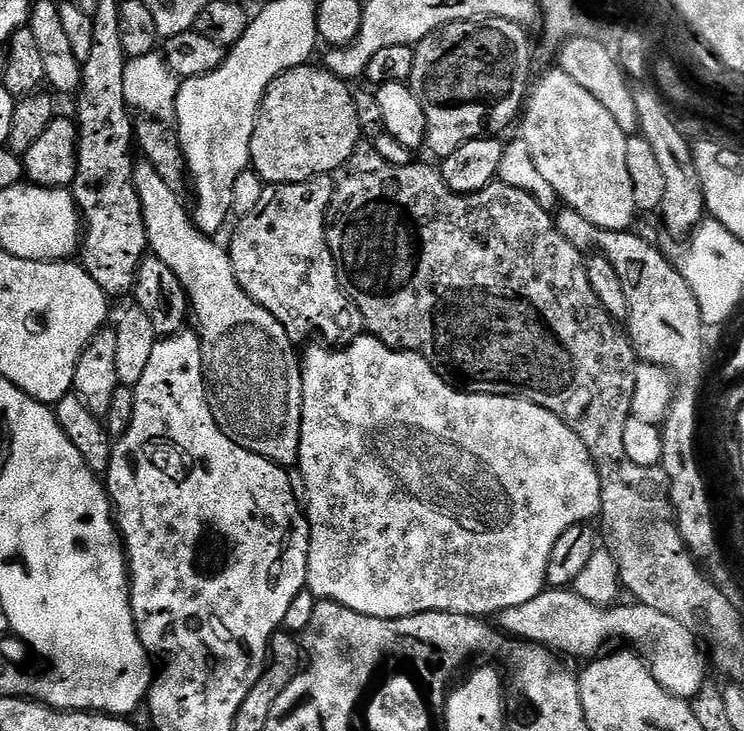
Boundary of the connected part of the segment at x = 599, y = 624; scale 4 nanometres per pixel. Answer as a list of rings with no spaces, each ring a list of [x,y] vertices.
[[[545,590],[534,598],[524,600],[522,606],[507,608],[505,612],[499,613],[499,627],[509,637],[543,644],[544,647],[551,648],[553,652],[565,657],[592,658],[600,652],[598,650],[603,644],[608,644],[611,640],[625,640],[628,643],[625,645],[631,646],[643,657],[653,678],[670,696],[691,701],[709,679],[710,660],[701,641],[676,619],[669,618],[650,606],[642,606],[635,602],[624,603],[620,602],[615,606],[591,604],[575,590]]]

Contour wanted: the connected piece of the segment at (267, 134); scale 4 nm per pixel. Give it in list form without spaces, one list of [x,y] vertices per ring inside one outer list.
[[[323,66],[292,68],[284,72],[266,90],[260,113],[256,116],[254,134],[250,142],[251,171],[260,175],[265,185],[293,184],[315,176],[335,173],[356,151],[362,140],[360,123],[352,101],[353,89]]]

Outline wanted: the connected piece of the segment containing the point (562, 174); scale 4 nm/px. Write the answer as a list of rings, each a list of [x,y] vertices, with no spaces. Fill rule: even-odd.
[[[553,70],[553,72],[546,73],[537,84],[535,81],[531,85],[522,109],[523,120],[524,132],[522,132],[522,139],[530,150],[530,158],[534,158],[534,166],[538,166],[538,171],[542,174],[542,178],[546,178],[546,182],[550,182],[550,186],[554,186],[557,197],[567,207],[573,208],[578,214],[582,214],[582,218],[586,218],[586,222],[590,222],[594,226],[614,230],[615,232],[629,231],[633,227],[632,223],[638,219],[636,203],[634,202],[634,186],[630,183],[630,172],[626,170],[626,142],[628,141],[629,133],[624,132],[622,126],[618,126],[618,122],[614,122],[614,118],[610,118],[609,112],[602,107],[602,102],[598,102],[598,98],[594,98],[594,94],[586,94],[586,90],[582,90],[582,86],[578,86],[578,82],[574,82],[574,78],[570,78],[570,74]]]

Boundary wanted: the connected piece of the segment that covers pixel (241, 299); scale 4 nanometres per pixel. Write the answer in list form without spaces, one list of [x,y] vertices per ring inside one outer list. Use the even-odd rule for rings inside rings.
[[[140,162],[133,167],[132,177],[134,178],[134,186],[138,194],[138,202],[142,206],[142,218],[146,222],[146,238],[148,239],[148,247],[151,255],[162,258],[162,262],[166,262],[166,266],[170,266],[170,270],[174,270],[174,274],[178,274],[178,278],[182,282],[182,286],[188,291],[188,302],[190,305],[191,315],[194,317],[195,327],[200,333],[200,345],[202,346],[202,366],[204,367],[204,385],[208,391],[208,405],[214,414],[214,422],[222,430],[222,434],[226,434],[226,438],[230,438],[238,446],[242,446],[246,450],[250,450],[254,454],[258,454],[267,460],[273,460],[281,466],[295,465],[300,458],[300,431],[302,430],[302,367],[301,357],[298,355],[297,345],[286,334],[286,330],[282,326],[282,322],[278,322],[278,318],[274,318],[274,314],[270,314],[270,310],[266,310],[262,306],[258,306],[258,302],[254,302],[254,298],[250,298],[250,294],[246,294],[246,290],[242,290],[242,286],[238,286],[238,278],[234,278],[234,266],[232,265],[232,257],[229,249],[224,248],[220,244],[215,244],[213,237],[209,233],[201,232],[196,226],[195,219],[184,209],[181,193],[170,190],[170,186],[166,186],[166,182],[162,182],[162,178],[158,178],[158,170],[154,170],[154,166],[150,166],[146,162]]]

